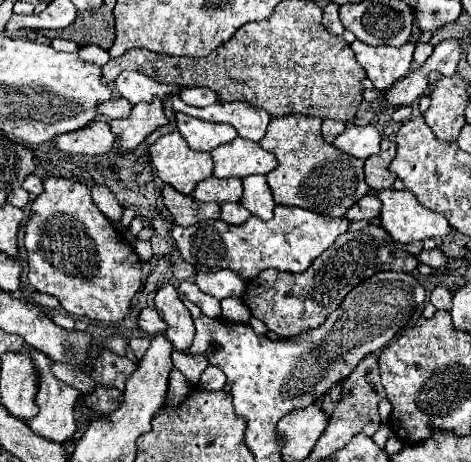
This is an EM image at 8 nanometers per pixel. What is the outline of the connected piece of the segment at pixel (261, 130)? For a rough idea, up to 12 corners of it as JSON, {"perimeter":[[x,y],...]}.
{"perimeter":[[172,97],[174,111],[228,123],[250,141],[260,141],[270,123],[264,109],[248,103],[190,107]]}

